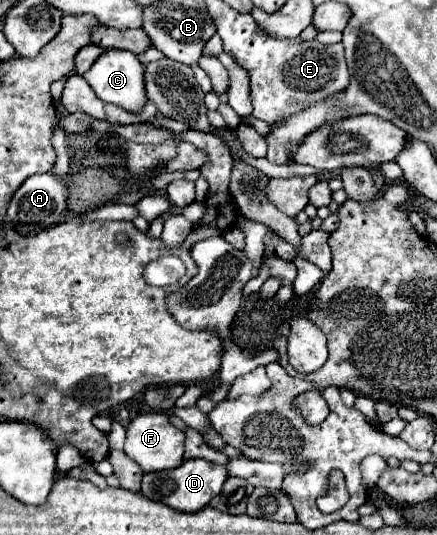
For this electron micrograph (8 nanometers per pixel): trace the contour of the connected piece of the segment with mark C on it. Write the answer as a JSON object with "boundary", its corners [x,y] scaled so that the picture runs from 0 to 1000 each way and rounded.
{"boundary":[[[277,92],[240,95],[217,110],[208,129],[190,144],[213,163],[217,178],[240,193],[259,193],[314,211],[336,189],[332,155],[327,155],[327,121],[314,114],[314,103],[304,103],[300,95],[277,95]]]}

